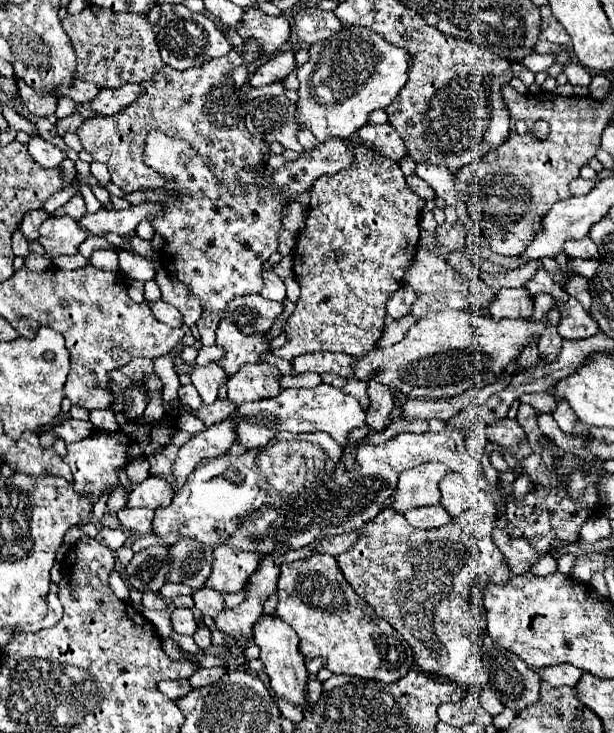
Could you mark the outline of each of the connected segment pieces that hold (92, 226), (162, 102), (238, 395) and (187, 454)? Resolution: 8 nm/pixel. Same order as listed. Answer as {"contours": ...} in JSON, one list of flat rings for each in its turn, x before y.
{"contours":[[[142,203,136,207,128,207,122,211,116,209,100,209,96,213,86,213,84,219,80,219,80,227,88,231,88,235,104,237,106,233,118,233,126,235,136,229,136,225,144,219,152,219,160,215,160,207,156,203]],[[244,43,242,53,230,49,228,55,212,59,202,67,192,67,186,71,176,71,172,67,160,69,152,79,140,83,144,95,110,117,94,117,84,121,76,135,82,141,84,151,88,151,94,161,100,161,110,171,110,181,118,185,124,193,138,189,156,189,162,185,162,177,144,165,144,141,150,129,160,129,170,137,186,139,192,149,208,157,218,171,232,171,236,175,242,167,264,165,264,153,268,153,268,143,256,139,248,133,244,125,246,95,234,87,232,69,238,65,254,63,258,55,258,43]],[[270,363,244,365,228,379,228,399,238,405,244,401,260,401,280,395,282,373]],[[230,419,216,423,212,427,206,427,202,433,190,437,190,441,186,441,180,451,178,457,172,465,172,475,174,475,174,495,176,491,186,483,188,475,204,461,204,459,212,459,212,457,220,457,226,455,228,447,234,445,236,441,236,433,234,433,234,423]]]}

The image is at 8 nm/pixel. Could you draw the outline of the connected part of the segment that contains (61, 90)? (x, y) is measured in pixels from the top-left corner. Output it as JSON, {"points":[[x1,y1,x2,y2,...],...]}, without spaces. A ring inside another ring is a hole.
{"points":[[74,79,72,87,56,87,56,93,60,97,70,97,76,103,88,103,98,95,98,87,94,83]]}

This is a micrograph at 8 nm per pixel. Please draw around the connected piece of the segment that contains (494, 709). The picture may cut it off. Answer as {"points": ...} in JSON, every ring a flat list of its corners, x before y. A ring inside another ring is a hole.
{"points":[[490,689,480,691,480,707,484,707,490,715,498,715,504,709,504,705,496,699,496,695]]}

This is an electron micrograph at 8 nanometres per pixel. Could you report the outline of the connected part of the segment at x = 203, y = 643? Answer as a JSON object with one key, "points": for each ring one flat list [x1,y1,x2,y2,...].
{"points":[[204,623,198,627,198,631,196,631,192,637,194,637,194,641,196,641,196,645,198,645,200,649,210,647,210,629,208,629]]}

